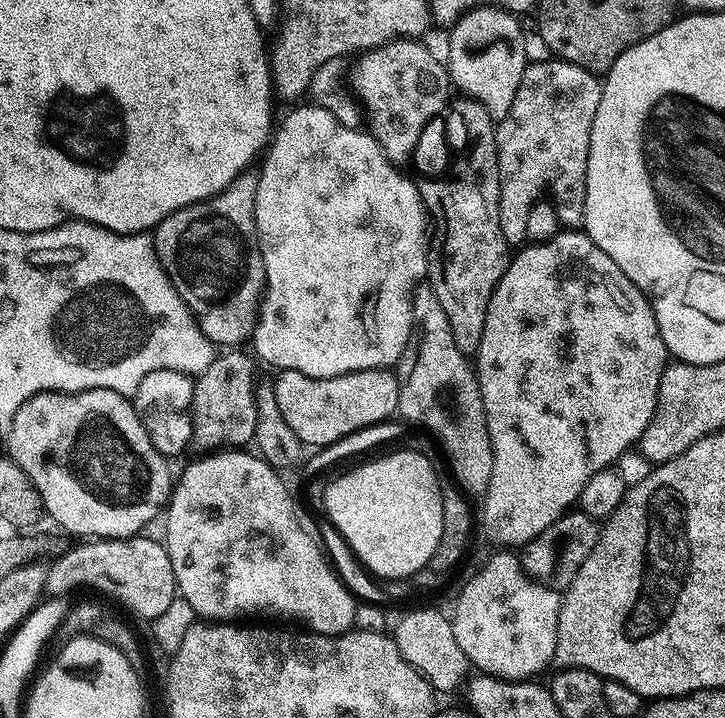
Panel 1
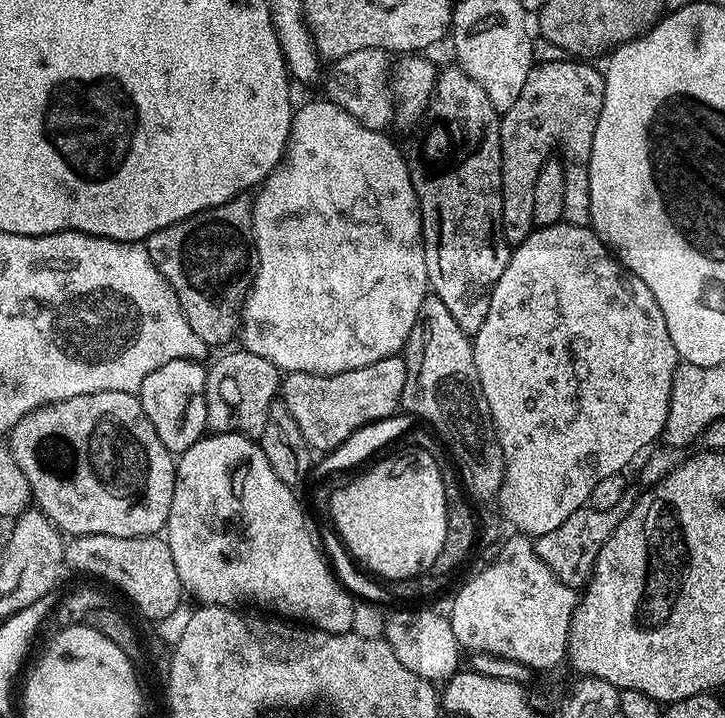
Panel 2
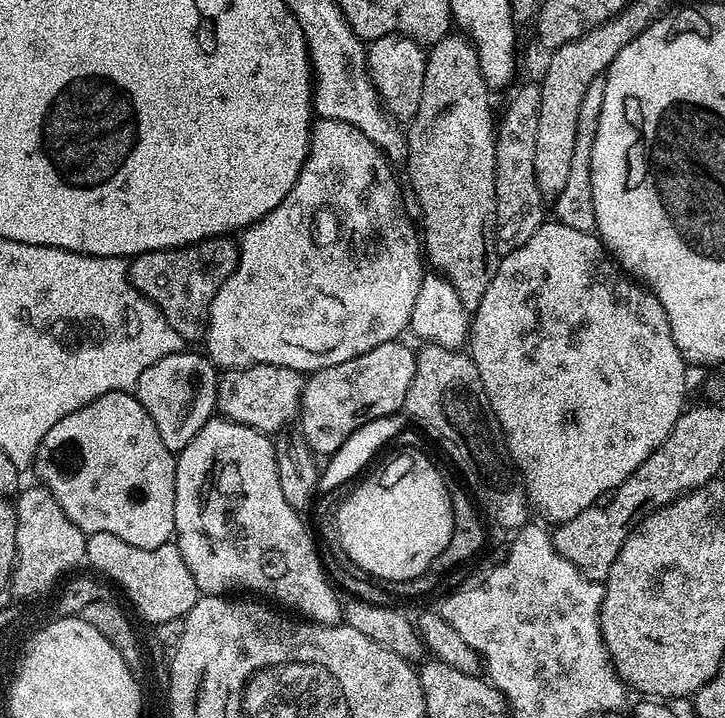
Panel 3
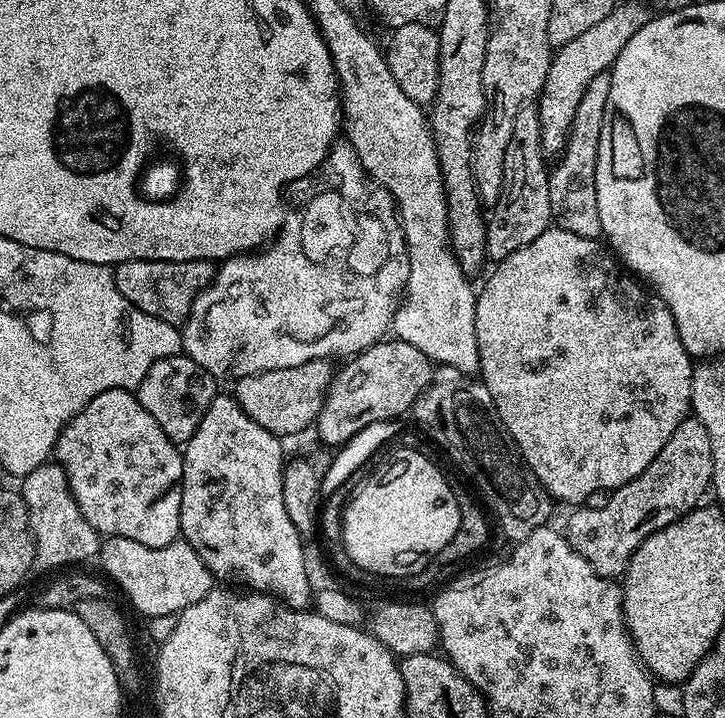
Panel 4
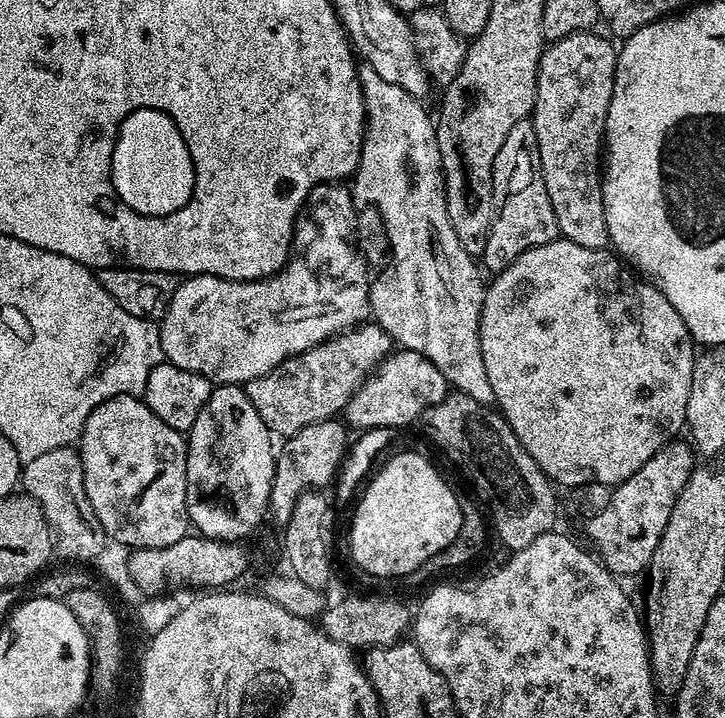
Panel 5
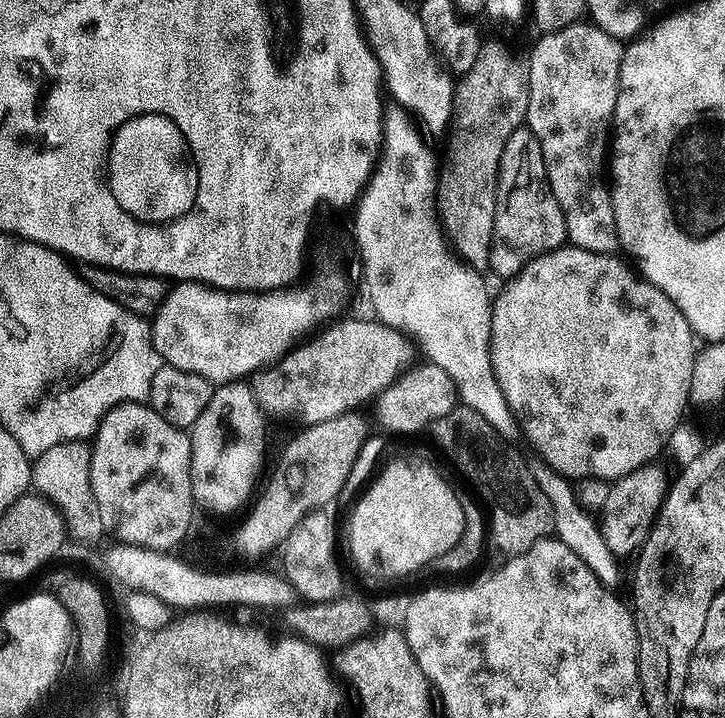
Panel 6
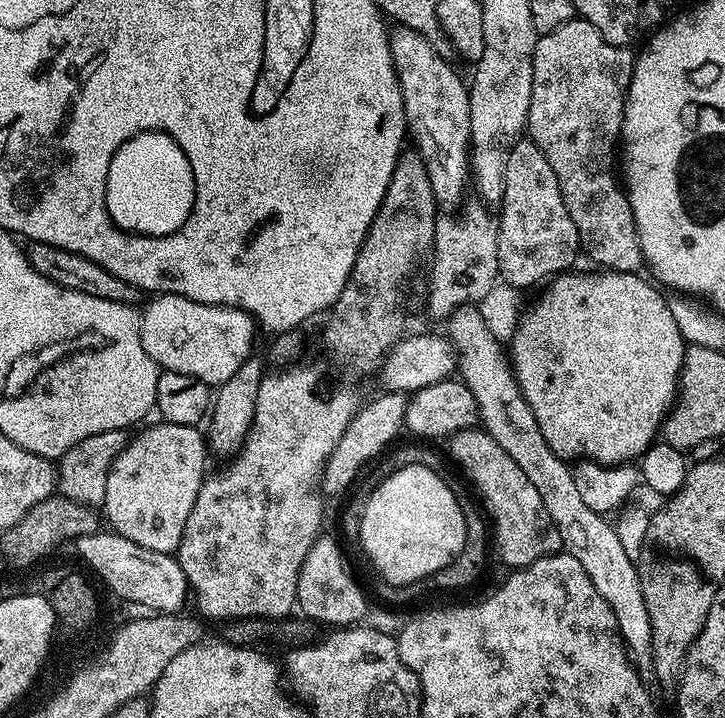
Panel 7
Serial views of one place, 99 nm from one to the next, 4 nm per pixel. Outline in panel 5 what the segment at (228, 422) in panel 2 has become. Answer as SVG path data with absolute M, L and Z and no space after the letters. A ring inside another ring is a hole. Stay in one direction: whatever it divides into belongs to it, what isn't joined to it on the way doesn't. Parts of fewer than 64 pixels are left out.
M364 322L323 340L310 350L291 356L274 370L249 380L243 389L250 402L254 402L254 410L258 410L262 422L266 422L268 431L287 438L314 422L339 417L347 409L353 394L393 351L392 336L386 334L379 324Z

